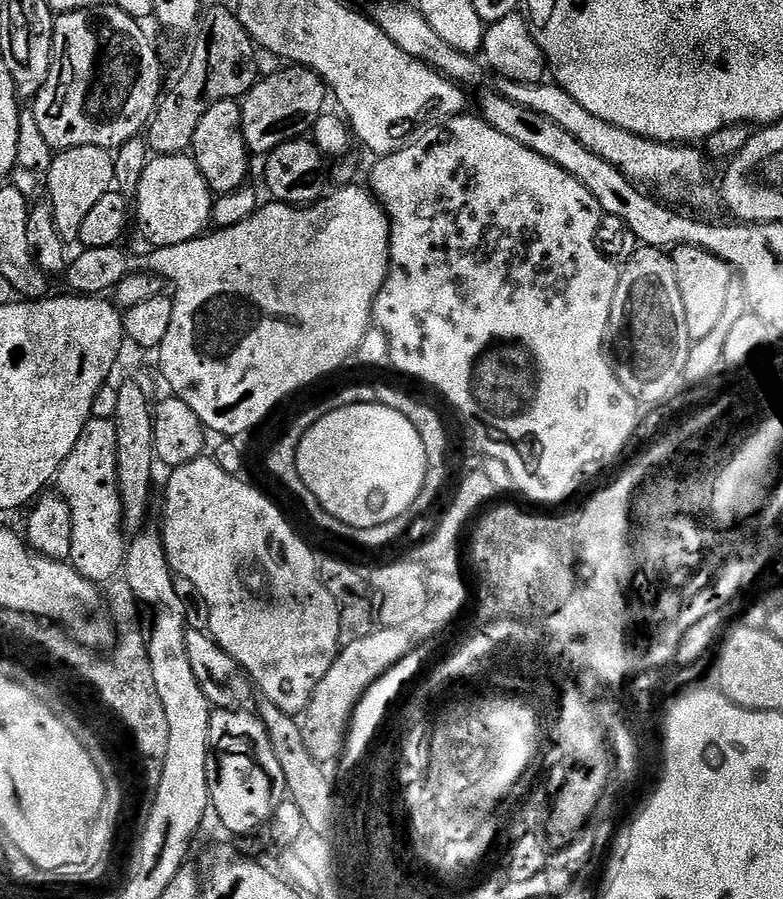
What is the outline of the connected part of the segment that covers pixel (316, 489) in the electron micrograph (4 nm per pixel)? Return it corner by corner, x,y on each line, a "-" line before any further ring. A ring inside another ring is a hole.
351,404
333,407
331,411
325,411
320,420
306,430
298,446
298,474
302,474
302,482
306,482
310,494
314,494
338,522
355,529
373,528
408,515
410,506
414,506
418,494
422,494
428,473
426,446
422,446
414,422
398,414
398,410
381,404

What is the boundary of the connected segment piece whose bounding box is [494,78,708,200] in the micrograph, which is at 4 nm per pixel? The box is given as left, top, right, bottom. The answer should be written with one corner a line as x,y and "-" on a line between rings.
503,78
495,82
495,91
501,96
510,102
518,102
518,106
526,106
526,110
534,110
534,114
546,114
546,118
558,122
562,130
574,134
574,138
578,138
578,142
582,142
586,150
594,150
598,158
606,158
606,162
613,164
622,175
637,185
647,186
649,189
657,188
661,192
661,197
670,196
674,200
690,199
692,188
698,187
708,172
708,164
704,161
705,153
700,153
696,149
699,147
647,140
638,134
630,134
628,130
622,130
610,122
602,122
602,118
590,114
590,110
586,110
586,106
582,106
578,98
574,98
555,82
523,84

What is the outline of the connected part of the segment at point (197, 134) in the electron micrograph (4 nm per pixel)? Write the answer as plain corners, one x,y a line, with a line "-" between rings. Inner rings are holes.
223,100
210,106
210,110
202,114
202,122
198,122
198,130
194,130
190,155
195,160
198,170
202,170
213,193
236,192
249,183
250,153
243,138
243,110
237,101

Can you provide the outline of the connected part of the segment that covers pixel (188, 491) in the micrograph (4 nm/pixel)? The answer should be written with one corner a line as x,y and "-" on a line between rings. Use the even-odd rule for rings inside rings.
215,459
183,464
171,469
169,476
172,477
164,488
162,527
168,565
206,598
206,606
210,606
208,632
252,677
259,695
284,712
303,713
342,647
340,608
320,581
318,556
304,545
303,538
288,525
270,497
263,496
239,475
222,470

